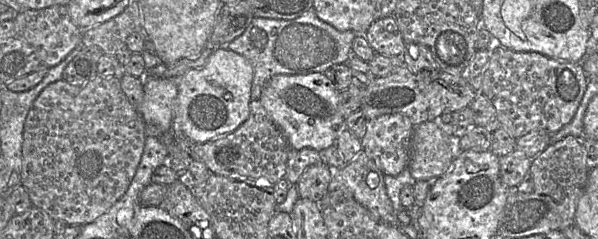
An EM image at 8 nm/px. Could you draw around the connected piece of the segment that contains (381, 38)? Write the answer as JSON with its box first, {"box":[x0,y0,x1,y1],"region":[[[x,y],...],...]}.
{"box":[365,16,406,56],"region":[[[393,16],[374,21],[365,37],[376,53],[384,56],[403,56],[406,43]]]}

